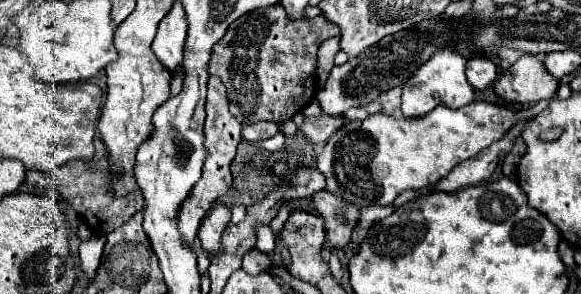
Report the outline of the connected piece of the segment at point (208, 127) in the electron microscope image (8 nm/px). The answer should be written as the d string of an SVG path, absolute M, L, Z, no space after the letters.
M209 76L207 82L207 102L205 102L205 150L207 150L207 158L203 164L203 174L199 178L199 182L193 186L191 194L187 196L187 200L183 202L177 220L179 220L179 230L185 236L185 242L193 242L197 236L197 228L203 220L203 216L213 208L213 204L225 196L231 190L231 160L235 158L235 150L237 144L241 142L241 122L229 112L227 106L227 94L225 94L225 86L221 84L221 80L217 80L215 76Z

